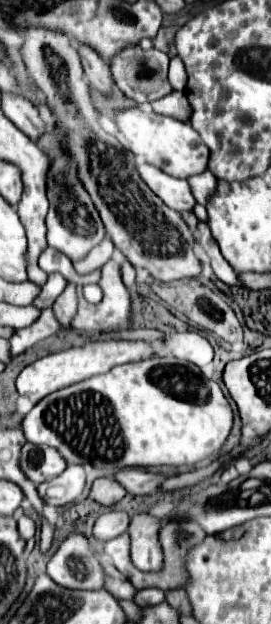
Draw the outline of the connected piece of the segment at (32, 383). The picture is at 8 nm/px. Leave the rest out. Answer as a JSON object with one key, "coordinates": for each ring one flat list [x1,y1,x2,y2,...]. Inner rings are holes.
{"coordinates":[[126,339,90,341,90,343,84,343,80,347,70,347,66,351,50,353,46,357,36,359,34,363,30,363,28,367,22,369,22,373,16,379,16,387,18,387,18,393,22,397,28,397,32,403,38,403,40,399,54,393,56,389,64,389,64,387,70,387,74,383,80,383,82,379,90,379,94,375,106,373,116,365,152,359,152,357,154,357,154,349,146,341,126,341]]}

